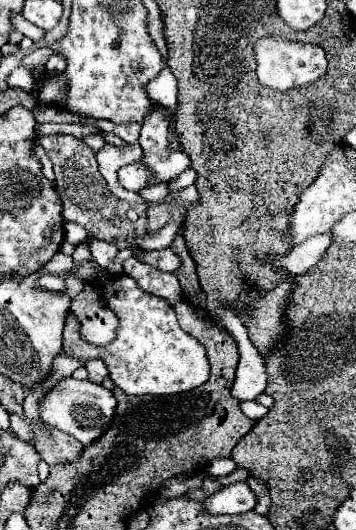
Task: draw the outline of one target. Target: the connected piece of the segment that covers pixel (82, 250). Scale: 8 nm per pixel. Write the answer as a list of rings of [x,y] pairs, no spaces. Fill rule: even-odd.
[[[82,241],[82,243],[76,245],[76,249],[74,249],[74,253],[72,253],[72,261],[74,261],[74,267],[72,267],[70,271],[62,271],[62,273],[58,273],[58,277],[72,275],[72,273],[76,273],[76,271],[80,269],[82,263],[86,263],[86,261],[94,261],[94,257],[92,257],[92,253],[90,253],[90,241]]]

